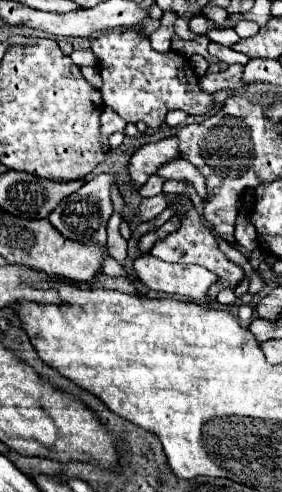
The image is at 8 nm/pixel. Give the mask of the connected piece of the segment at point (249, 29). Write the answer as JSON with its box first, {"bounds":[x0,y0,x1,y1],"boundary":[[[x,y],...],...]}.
{"bounds":[235,20,259,38],"boundary":[[[241,20],[237,26],[235,26],[235,32],[239,34],[239,38],[251,38],[255,32],[259,30],[259,26],[251,20]]]}

